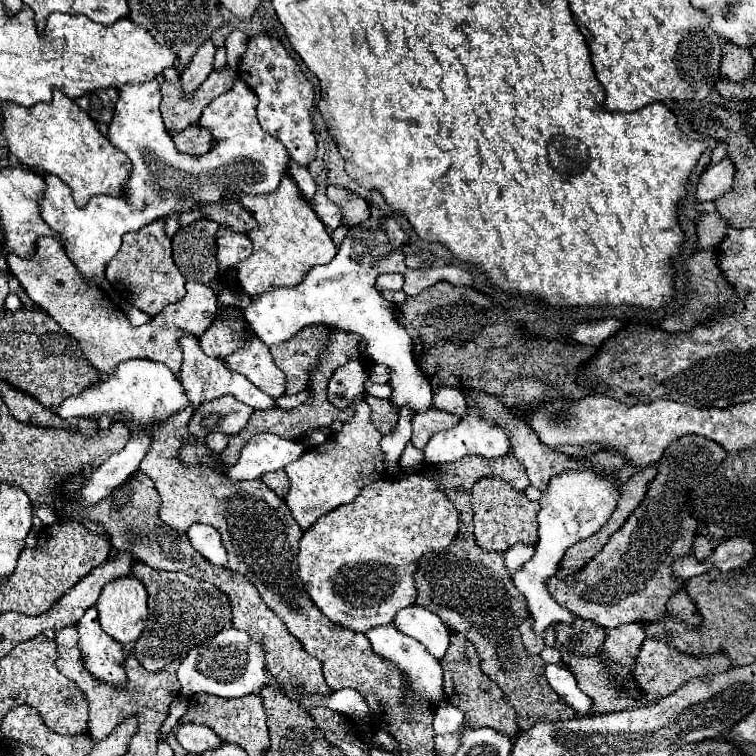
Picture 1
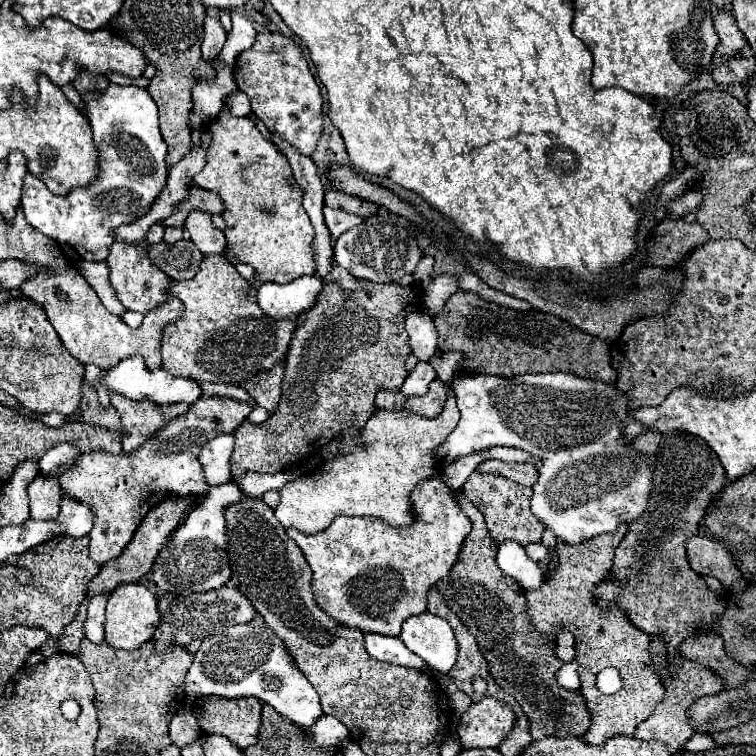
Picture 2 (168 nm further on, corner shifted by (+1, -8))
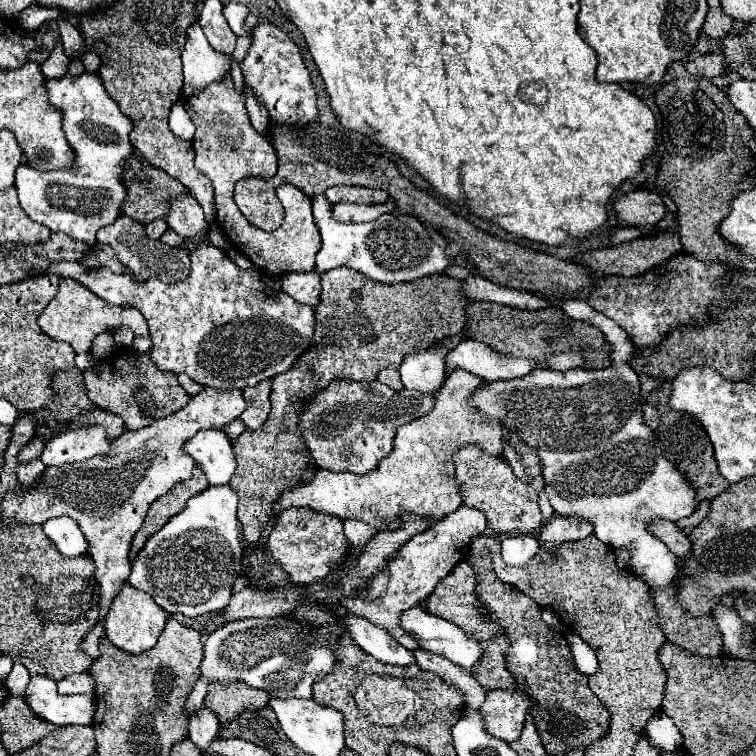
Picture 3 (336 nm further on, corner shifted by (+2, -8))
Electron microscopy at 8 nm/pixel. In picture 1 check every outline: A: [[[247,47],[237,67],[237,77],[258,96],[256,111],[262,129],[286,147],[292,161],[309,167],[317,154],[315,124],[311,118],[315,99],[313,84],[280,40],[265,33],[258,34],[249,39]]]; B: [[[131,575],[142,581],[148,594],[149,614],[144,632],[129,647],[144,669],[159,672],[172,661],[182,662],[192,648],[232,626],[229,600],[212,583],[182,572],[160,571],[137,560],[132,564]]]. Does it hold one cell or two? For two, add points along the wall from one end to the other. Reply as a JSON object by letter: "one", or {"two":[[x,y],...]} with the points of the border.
{"A":"one","B":"one"}

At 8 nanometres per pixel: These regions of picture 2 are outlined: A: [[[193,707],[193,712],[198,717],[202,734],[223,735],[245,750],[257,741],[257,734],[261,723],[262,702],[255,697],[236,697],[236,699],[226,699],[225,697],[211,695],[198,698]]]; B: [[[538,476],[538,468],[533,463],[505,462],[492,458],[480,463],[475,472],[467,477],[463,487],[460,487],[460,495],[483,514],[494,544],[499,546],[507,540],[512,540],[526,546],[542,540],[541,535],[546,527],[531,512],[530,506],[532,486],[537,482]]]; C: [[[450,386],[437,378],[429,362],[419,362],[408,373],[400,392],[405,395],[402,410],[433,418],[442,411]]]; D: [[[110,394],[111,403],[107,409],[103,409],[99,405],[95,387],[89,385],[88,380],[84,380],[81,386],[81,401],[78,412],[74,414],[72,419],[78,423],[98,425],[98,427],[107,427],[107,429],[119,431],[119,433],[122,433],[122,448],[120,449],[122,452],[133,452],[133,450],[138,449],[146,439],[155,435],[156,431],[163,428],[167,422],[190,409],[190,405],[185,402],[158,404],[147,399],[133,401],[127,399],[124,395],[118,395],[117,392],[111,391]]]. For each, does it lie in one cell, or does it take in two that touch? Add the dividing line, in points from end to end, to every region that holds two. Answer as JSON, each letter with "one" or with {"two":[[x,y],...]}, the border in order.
{"A":"one","B":{"two":[[475,470],[501,474],[520,484],[531,487]]},"C":{"two":[[436,378],[428,385],[425,392],[405,399]]},"D":{"two":[[110,405],[117,412],[122,432]]}}

